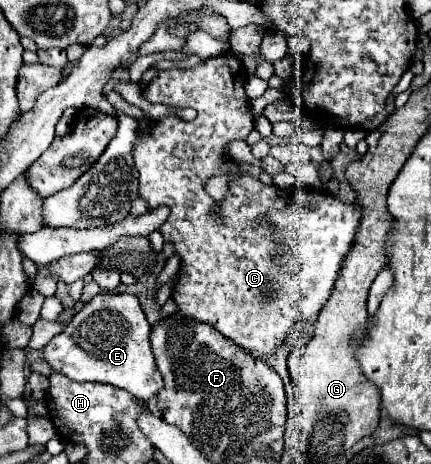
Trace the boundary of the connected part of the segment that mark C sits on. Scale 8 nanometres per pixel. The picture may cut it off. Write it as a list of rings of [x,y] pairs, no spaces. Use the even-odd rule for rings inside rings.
[[[232,54],[202,60],[202,64],[190,70],[162,70],[160,76],[148,84],[144,96],[150,102],[162,102],[174,108],[190,106],[198,110],[198,116],[190,122],[180,118],[158,120],[156,126],[148,128],[136,142],[134,160],[140,172],[140,196],[148,202],[148,208],[156,208],[160,204],[170,208],[170,216],[160,226],[160,232],[166,242],[174,242],[174,250],[182,256],[180,278],[172,292],[178,310],[198,322],[216,326],[226,338],[234,340],[254,358],[268,360],[276,346],[280,346],[286,334],[294,328],[302,300],[310,298],[312,322],[326,304],[342,260],[352,246],[352,238],[360,222],[360,208],[354,204],[342,204],[332,194],[318,194],[306,186],[296,188],[296,192],[266,186],[258,178],[246,174],[234,178],[224,200],[216,202],[206,194],[204,182],[208,178],[226,170],[236,170],[238,166],[228,162],[232,158],[224,146],[230,140],[246,140],[254,130],[254,118],[248,112],[248,96],[244,92],[246,76],[248,72],[244,64]],[[214,206],[222,218],[220,222],[212,220]]]

